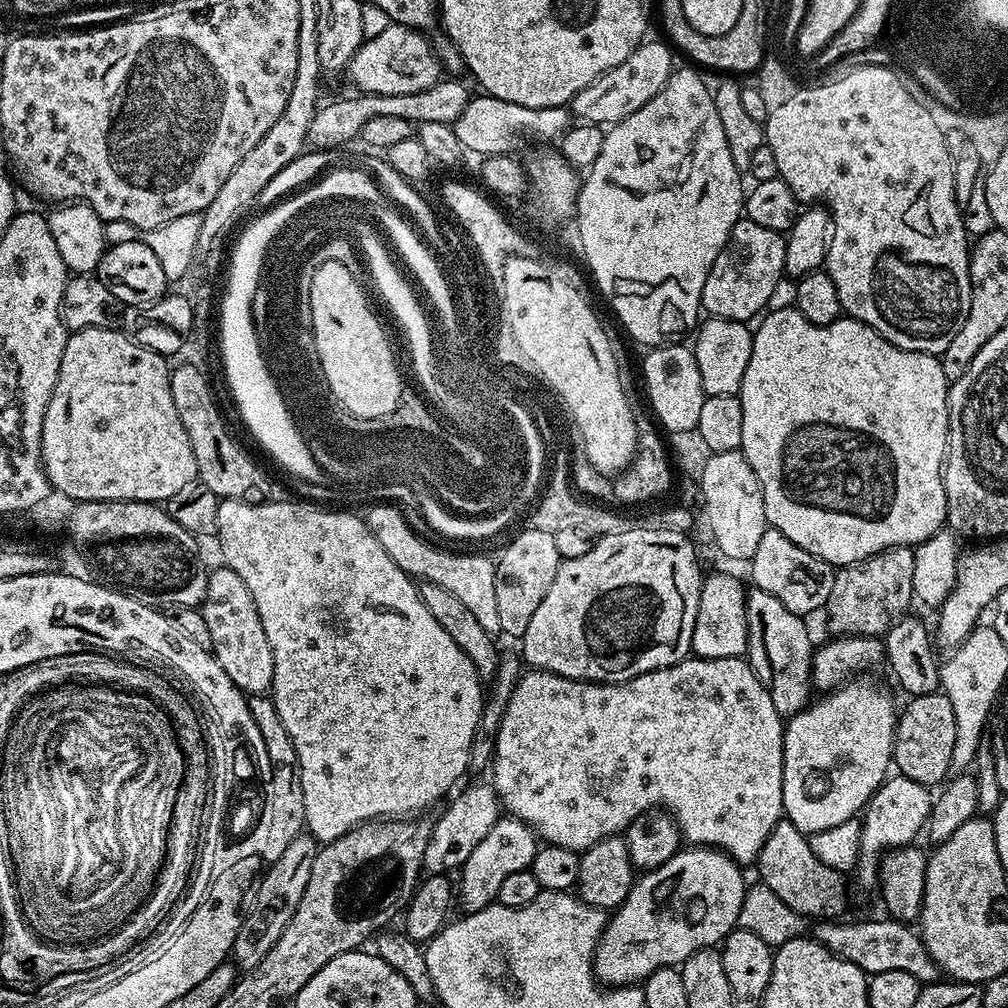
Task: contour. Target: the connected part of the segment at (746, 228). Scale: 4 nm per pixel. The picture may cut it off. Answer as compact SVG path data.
M741 218L734 226L726 246L722 246L706 278L706 286L702 286L700 303L703 311L709 317L721 316L727 320L745 322L751 321L751 316L759 317L773 303L772 295L780 280L785 279L785 258L786 246L781 233L766 230L766 226L758 226L758 222Z

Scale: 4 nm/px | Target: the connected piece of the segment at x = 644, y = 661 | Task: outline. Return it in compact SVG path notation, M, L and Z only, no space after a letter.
M633 526L622 534L606 534L593 543L596 544L593 548L585 547L579 556L569 560L561 559L558 574L554 574L554 582L550 582L550 590L546 590L546 598L538 602L538 610L534 610L530 618L530 626L526 626L526 634L522 638L522 644L524 644L522 660L529 669L553 672L562 678L586 680L593 684L621 684L630 678L638 678L638 674L674 666L691 653L702 583L702 571L700 572L700 564L696 561L696 548L688 541L689 537L685 533L666 530L659 526L647 527Z

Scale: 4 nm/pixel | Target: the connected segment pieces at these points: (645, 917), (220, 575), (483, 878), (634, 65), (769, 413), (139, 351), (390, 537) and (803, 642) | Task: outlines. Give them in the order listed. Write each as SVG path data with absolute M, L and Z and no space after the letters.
M688 846L679 852L675 852L662 866L658 866L653 872L643 873L633 883L630 894L621 902L619 908L615 909L607 917L604 931L600 934L600 939L596 942L596 953L592 959L592 968L596 972L596 979L604 986L632 986L637 982L643 982L648 979L650 973L665 966L679 966L683 964L690 954L694 954L703 948L716 948L728 935L734 931L739 922L739 911L742 910L743 898L746 889L746 881L742 873L741 865L732 860L725 852L719 852L716 848L705 848L703 846Z
M226 566L211 569L206 582L206 594L202 611L206 627L210 630L210 649L213 656L226 670L231 681L245 694L264 694L271 689L274 678L274 654L270 642L266 642L266 630L262 630L262 618L258 618L258 606L254 606L254 594L246 590L246 582Z
M501 815L500 820L494 822L494 826L490 829L490 834L486 834L486 838L482 838L482 842L478 842L477 848L470 853L470 858L466 858L466 862L458 870L458 877L460 876L460 884L458 880L459 907L461 904L465 913L481 912L486 905L493 903L498 894L498 889L500 889L502 881L506 877L510 874L515 874L517 870L531 869L532 859L537 847L538 837L529 824L516 819L515 816Z
M645 39L614 70L606 70L590 86L578 90L578 94L573 98L570 105L570 111L577 121L586 124L598 124L601 126L611 126L630 118L634 110L642 110L662 86L671 78L674 71L672 64L673 49L663 40Z
M794 306L775 308L773 307L759 321L760 325L755 325L750 363L746 366L746 374L742 374L738 393L742 402L742 442L739 451L743 452L746 462L750 462L762 486L762 502L769 525L786 534L790 542L802 546L802 550L822 558L833 566L853 564L879 552L885 552L888 548L918 545L943 529L948 518L944 462L948 455L950 382L942 370L939 359L925 352L911 352L894 346L863 320L841 318L826 326L814 326L806 318L802 318L802 314Z
M82 328L73 331L66 342L66 350L62 350L62 362L58 370L58 382L54 386L54 394L50 394L50 402L46 406L46 414L42 422L42 446L40 458L44 462L44 472L48 483L72 502L86 500L146 500L149 502L167 502L182 486L193 483L197 479L194 450L190 446L190 438L186 434L186 426L182 426L182 418L178 418L178 409L174 406L174 394L170 394L172 373L165 357L154 350L143 348L132 337L116 328Z
M376 502L367 510L366 523L382 542L382 550L394 558L394 562L402 571L420 582L437 584L445 590L450 590L466 606L466 610L474 613L475 620L482 625L482 630L496 634L500 632L498 622L498 597L494 595L494 578L496 565L493 557L475 556L472 552L447 552L444 548L435 548L427 544L410 525L404 521L404 516L399 507L392 502Z
M755 586L747 589L746 622L748 623L748 651L746 659L754 674L766 686L774 710L782 718L796 716L810 703L810 681L812 679L812 653L814 643L808 633L805 617L794 610L786 610L774 594Z

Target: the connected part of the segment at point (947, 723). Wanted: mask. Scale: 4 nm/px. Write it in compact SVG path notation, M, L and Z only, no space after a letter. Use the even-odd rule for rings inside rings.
M939 691L931 692L925 696L913 696L907 702L909 704L905 708L903 705L896 722L896 737L892 747L892 763L895 771L899 775L925 786L943 785L948 780L947 770L949 769L955 740L954 709L950 704L950 698Z

